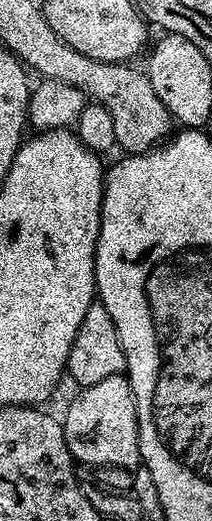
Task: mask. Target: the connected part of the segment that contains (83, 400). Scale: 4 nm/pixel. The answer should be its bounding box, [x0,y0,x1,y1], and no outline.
[63,373,141,467]

